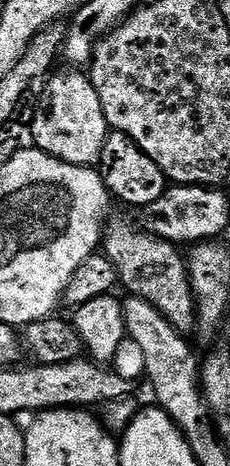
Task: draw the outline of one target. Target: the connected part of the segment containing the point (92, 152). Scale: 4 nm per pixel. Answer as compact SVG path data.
M56 70L47 81L47 89L39 97L35 120L31 122L29 135L35 138L34 146L55 159L72 163L78 167L95 167L101 157L101 149L105 145L109 128L107 118L101 109L101 97L97 97L97 89L90 78L79 71Z

